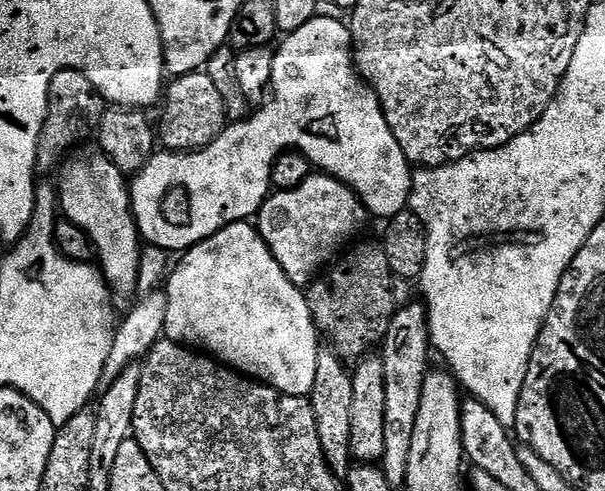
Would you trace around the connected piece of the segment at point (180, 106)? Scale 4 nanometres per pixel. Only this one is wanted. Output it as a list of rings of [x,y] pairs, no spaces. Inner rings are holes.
[[[206,73],[180,75],[165,91],[167,108],[157,119],[157,139],[169,151],[199,151],[228,126],[226,107],[212,78]]]

